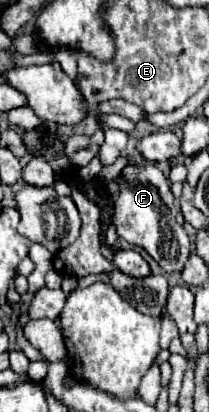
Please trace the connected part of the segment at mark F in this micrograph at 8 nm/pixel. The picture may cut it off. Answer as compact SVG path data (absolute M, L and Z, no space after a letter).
M128 165L122 169L120 197L116 199L114 225L118 237L142 247L166 273L182 271L190 257L190 239L176 221L176 205L168 179L154 165Z

